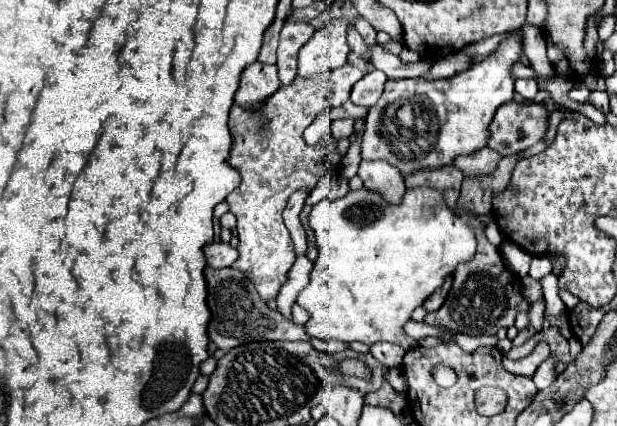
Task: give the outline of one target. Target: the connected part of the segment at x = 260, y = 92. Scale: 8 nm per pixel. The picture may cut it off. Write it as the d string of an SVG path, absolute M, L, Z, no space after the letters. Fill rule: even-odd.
M253 62L241 74L235 102L239 102L241 106L259 104L263 98L267 98L279 86L281 86L281 82L277 78L277 66L275 64Z

